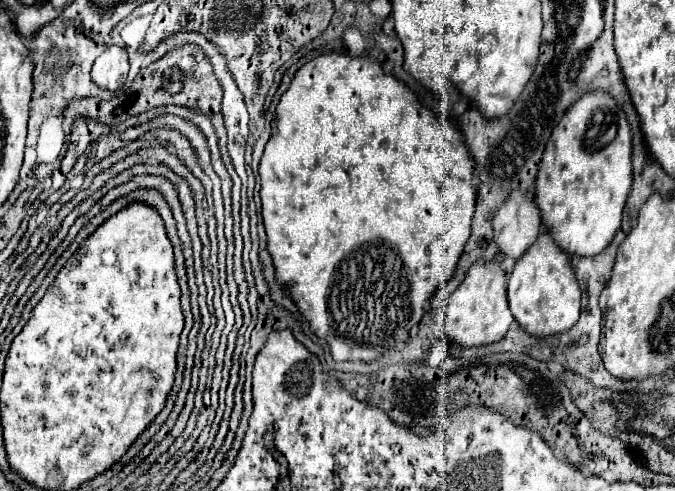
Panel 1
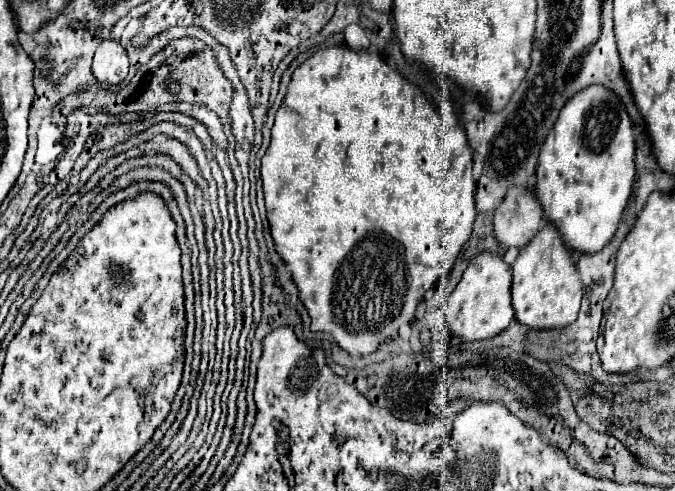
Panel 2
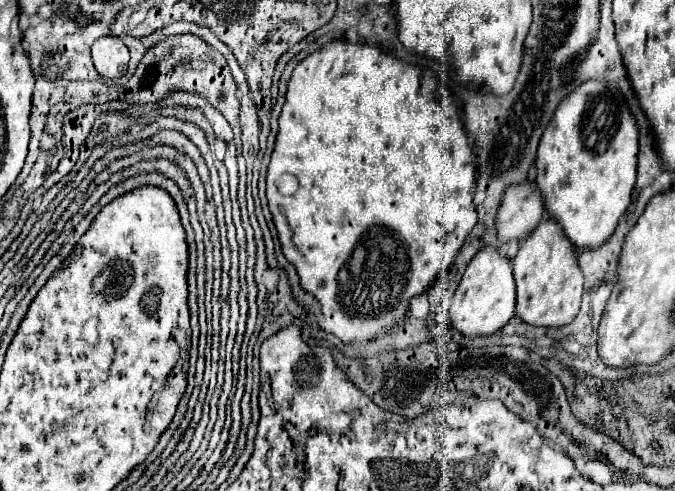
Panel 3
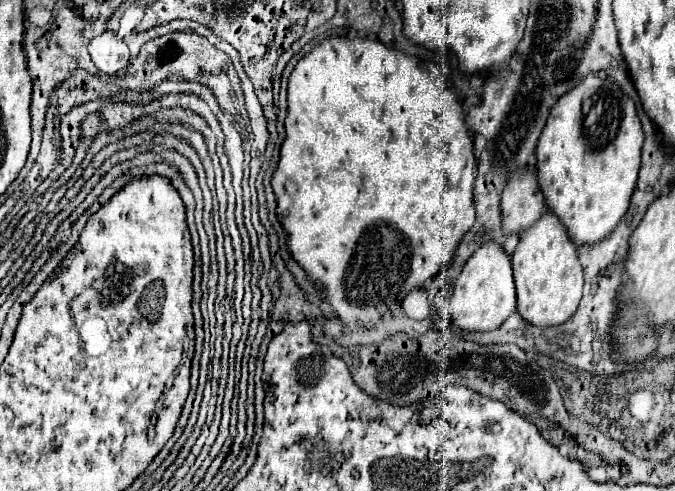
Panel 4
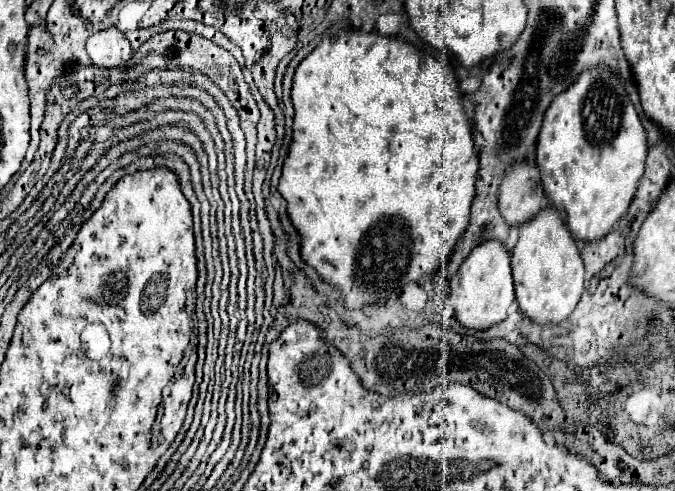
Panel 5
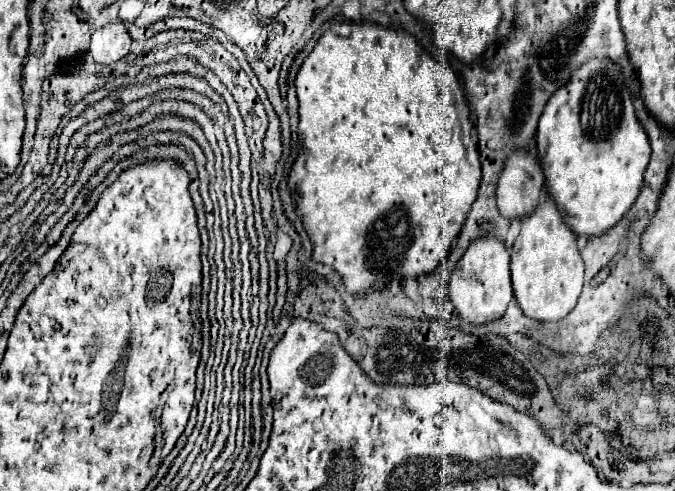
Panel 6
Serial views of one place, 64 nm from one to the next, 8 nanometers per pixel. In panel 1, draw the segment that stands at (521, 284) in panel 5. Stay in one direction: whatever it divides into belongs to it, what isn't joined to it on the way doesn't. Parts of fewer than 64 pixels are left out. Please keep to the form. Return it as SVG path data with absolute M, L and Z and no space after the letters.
M546 230L540 232L536 244L516 262L508 280L508 304L520 328L534 338L562 334L570 330L580 316L580 286L570 264L570 256L558 248Z

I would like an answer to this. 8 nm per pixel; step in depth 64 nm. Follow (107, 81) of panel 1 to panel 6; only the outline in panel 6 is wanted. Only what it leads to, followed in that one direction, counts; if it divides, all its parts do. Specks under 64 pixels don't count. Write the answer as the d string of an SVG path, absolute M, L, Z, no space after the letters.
M122 22L106 24L92 34L88 54L96 64L114 64L130 54L132 38L128 36Z

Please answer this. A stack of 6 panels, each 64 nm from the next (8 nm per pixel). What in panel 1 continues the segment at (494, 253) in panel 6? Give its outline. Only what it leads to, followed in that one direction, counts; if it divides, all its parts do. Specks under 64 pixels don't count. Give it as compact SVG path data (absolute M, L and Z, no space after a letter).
M478 260L466 274L464 282L454 290L448 302L448 318L446 318L446 336L456 342L458 346L474 348L498 342L506 336L510 324L514 322L514 316L508 308L506 298L506 282L508 276L502 270L500 262L484 262Z

